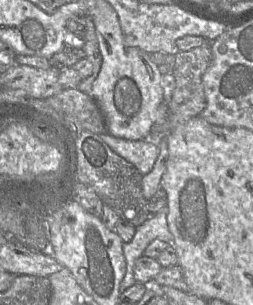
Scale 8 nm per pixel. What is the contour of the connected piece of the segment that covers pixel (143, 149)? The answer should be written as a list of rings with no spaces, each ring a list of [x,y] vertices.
[[[109,133],[102,134],[102,139],[120,156],[131,162],[142,175],[148,174],[154,167],[159,155],[159,147],[151,138],[126,140]]]

